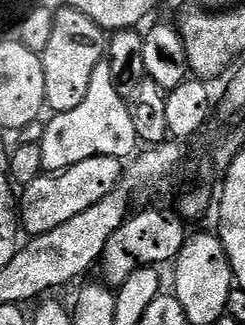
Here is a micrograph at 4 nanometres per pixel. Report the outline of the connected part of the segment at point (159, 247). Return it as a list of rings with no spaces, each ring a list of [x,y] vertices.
[[[144,209],[141,213],[133,212],[128,220],[110,235],[106,243],[104,253],[98,262],[99,268],[104,268],[107,284],[119,287],[134,275],[134,271],[145,267],[160,267],[163,261],[175,262],[176,257],[182,251],[186,230],[185,222],[179,216],[171,217],[168,213],[159,213],[156,209]]]

